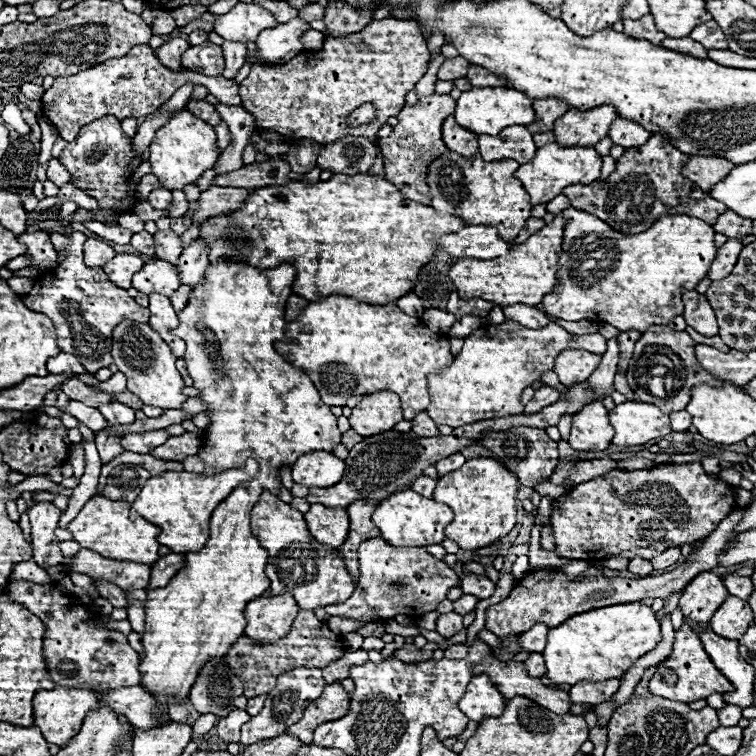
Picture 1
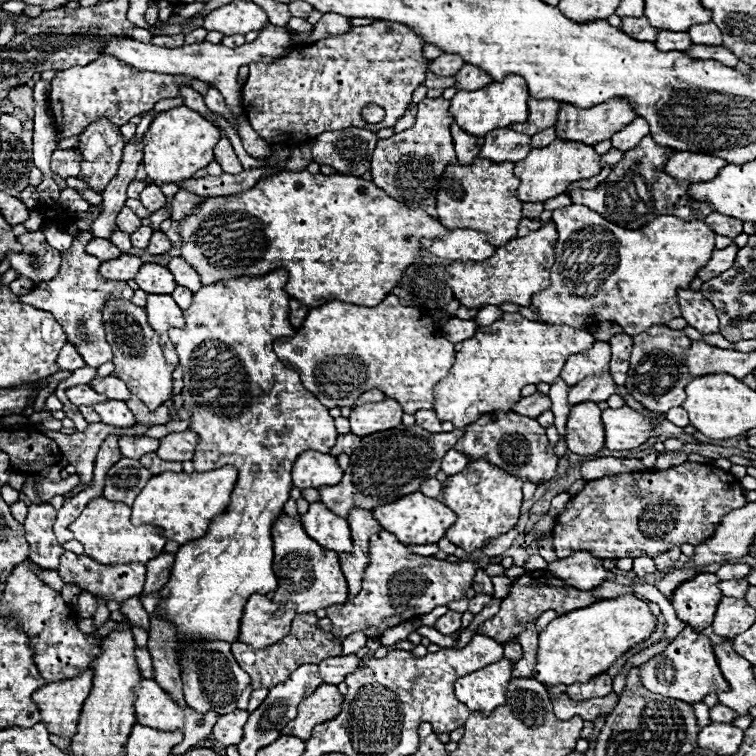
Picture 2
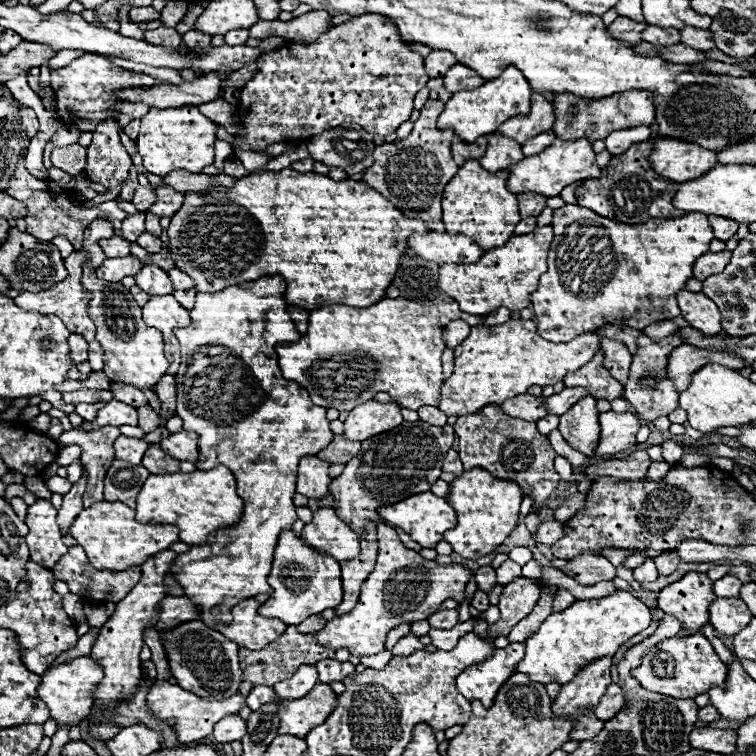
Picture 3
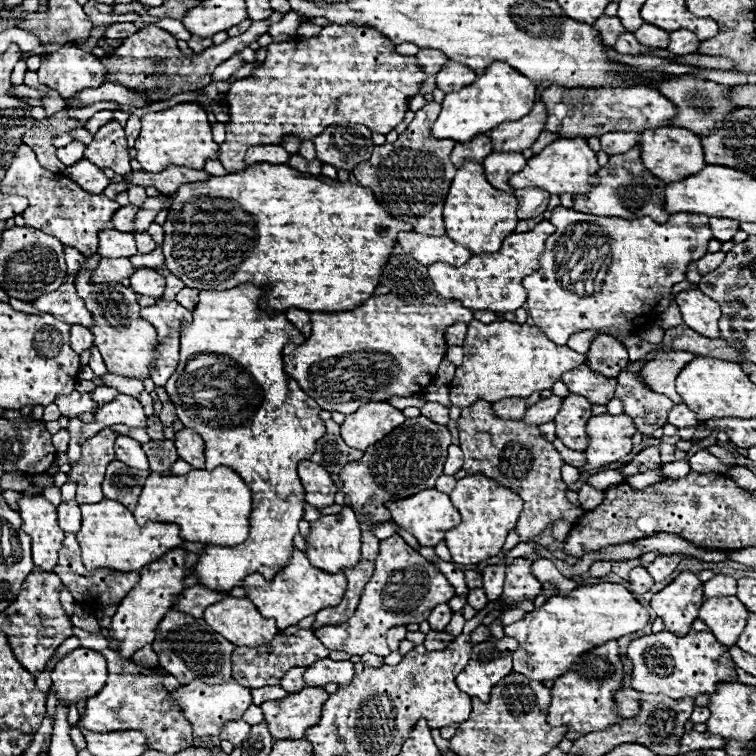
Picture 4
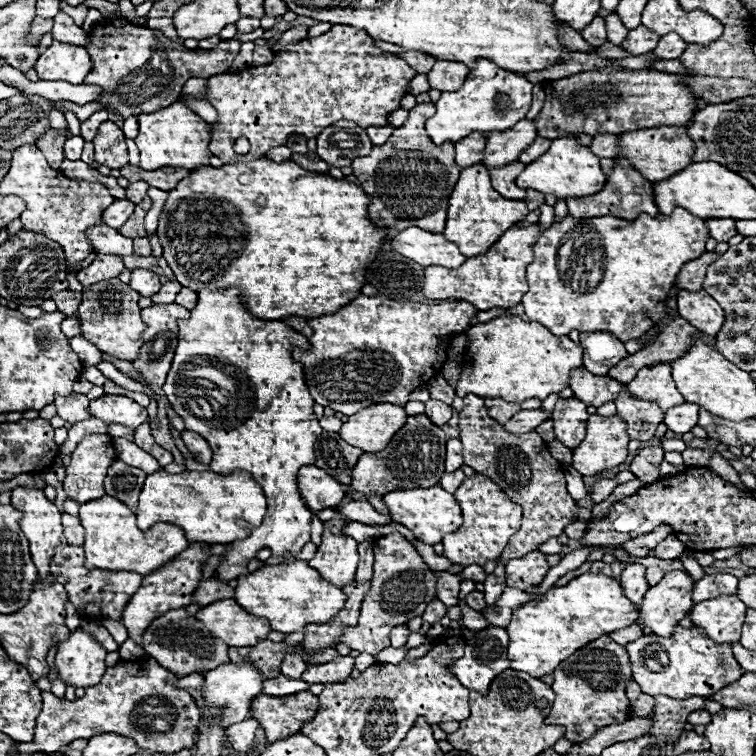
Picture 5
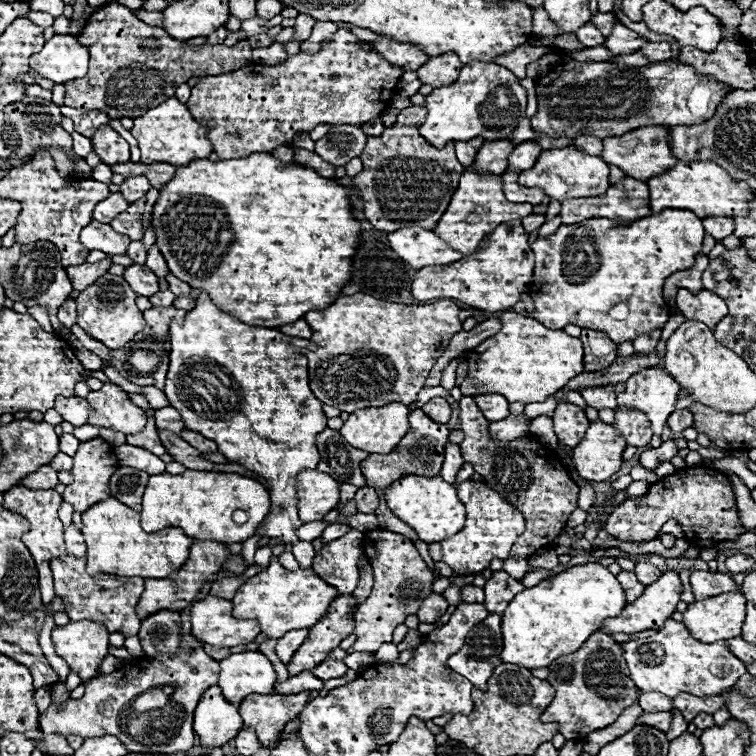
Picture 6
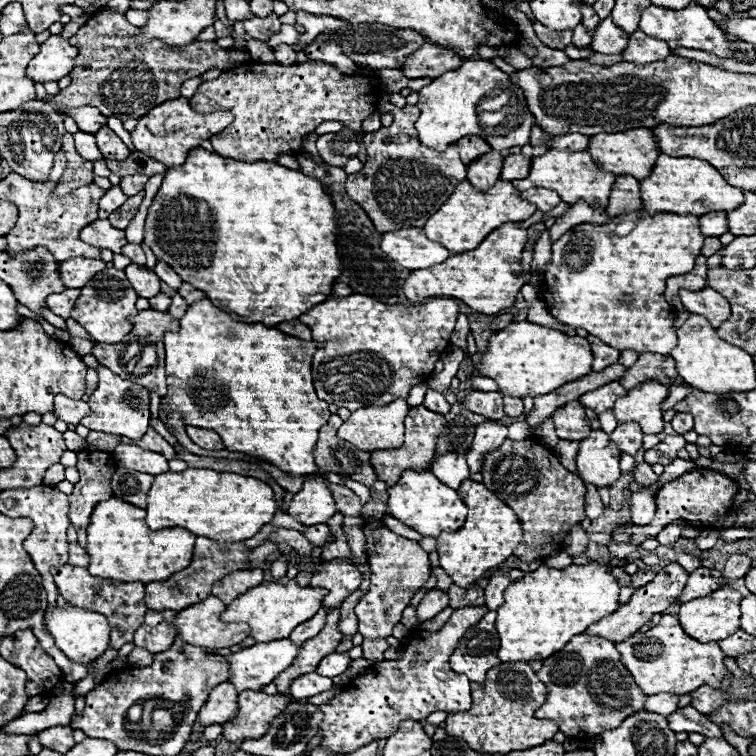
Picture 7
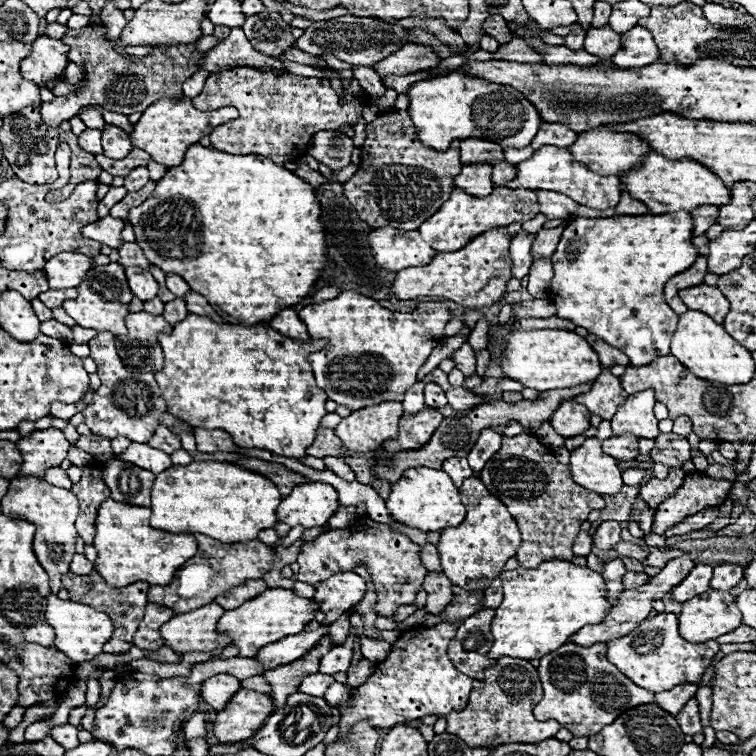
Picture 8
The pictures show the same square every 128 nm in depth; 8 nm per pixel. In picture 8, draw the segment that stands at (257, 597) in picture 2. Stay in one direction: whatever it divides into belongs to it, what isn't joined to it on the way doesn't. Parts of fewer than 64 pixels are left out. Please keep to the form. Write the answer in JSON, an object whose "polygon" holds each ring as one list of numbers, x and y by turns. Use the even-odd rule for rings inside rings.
{"polygon":[[216,602,206,604,202,608,196,608,192,612,186,612,186,614,174,614,166,624,160,626,160,636,164,640,164,646,172,648,176,654,212,652,212,650,220,650,220,648,228,646,230,640,224,638,222,634,218,636,218,632,216,632,216,622,222,614,224,614,224,608,220,608]]}

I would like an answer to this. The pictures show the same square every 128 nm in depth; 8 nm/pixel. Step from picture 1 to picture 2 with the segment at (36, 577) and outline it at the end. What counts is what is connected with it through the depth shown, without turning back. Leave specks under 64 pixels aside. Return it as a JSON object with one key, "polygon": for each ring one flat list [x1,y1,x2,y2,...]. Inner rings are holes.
{"polygon":[[44,570,44,572,40,572,40,578,42,578,50,588,54,588,54,590,62,590,62,588,64,588,64,582,60,580,60,576,58,576,54,570]]}

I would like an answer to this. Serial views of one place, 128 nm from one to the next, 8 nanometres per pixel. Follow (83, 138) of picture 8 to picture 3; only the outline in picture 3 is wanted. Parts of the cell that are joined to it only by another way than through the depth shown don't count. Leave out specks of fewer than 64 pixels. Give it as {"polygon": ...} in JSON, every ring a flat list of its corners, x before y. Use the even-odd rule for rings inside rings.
{"polygon":[[80,144,54,148,50,160,52,160,52,164,56,168,60,168,60,170,64,170,68,174,78,174,86,166,86,148,80,146]]}

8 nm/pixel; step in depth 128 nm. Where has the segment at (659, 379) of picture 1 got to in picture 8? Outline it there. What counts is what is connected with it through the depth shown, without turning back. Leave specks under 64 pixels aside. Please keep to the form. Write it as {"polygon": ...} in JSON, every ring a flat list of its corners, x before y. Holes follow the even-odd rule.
{"polygon":[[632,434,612,436,602,442,602,450,616,460,634,460,638,456,638,438]]}

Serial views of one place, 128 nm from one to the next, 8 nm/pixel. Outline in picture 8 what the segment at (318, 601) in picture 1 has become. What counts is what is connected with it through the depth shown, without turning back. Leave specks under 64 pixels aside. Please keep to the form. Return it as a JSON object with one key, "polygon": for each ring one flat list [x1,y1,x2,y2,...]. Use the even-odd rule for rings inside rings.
{"polygon":[[268,588,266,592,258,594,256,598,238,606,236,610,226,610,224,616,218,620,218,632,232,640,232,646,238,648,240,658,252,658,252,656,256,656,256,652,260,648,264,648,284,636,302,632,304,626,310,620,314,620,316,610,318,610,318,604,312,598,296,596,292,590]]}

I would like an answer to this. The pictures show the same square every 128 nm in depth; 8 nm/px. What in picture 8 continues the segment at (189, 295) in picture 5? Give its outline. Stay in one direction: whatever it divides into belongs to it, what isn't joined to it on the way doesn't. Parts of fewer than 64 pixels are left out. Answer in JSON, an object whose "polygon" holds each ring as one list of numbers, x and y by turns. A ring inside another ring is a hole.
{"polygon":[[176,298,176,300,172,300,172,302,166,302,162,316,164,316,164,320,170,322,170,324,178,324,178,322,182,322,182,320,188,316,186,302,184,302,182,298]]}

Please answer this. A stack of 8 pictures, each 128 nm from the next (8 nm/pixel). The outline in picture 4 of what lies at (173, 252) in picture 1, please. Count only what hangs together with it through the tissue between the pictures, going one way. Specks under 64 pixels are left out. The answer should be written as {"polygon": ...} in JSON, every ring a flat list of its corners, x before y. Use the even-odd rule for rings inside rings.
{"polygon":[[142,232,142,234,136,234,136,248,138,248,140,254,148,254,148,252,152,252,156,248,156,244,146,232]]}

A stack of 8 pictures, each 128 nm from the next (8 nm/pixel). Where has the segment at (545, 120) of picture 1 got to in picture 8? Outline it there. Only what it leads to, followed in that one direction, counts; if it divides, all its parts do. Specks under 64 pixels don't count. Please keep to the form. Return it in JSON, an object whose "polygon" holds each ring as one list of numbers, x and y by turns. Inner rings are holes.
{"polygon":[[466,164,456,176,454,186,472,196,488,196,494,188,490,178,492,178,490,164]]}

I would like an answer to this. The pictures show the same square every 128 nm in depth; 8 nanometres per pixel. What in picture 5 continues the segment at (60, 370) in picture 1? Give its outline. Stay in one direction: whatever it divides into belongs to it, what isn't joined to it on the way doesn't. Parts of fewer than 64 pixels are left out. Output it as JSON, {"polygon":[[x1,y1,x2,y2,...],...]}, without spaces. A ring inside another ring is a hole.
{"polygon":[[68,316,64,322,62,322,62,332,72,338,72,336,80,336,80,320,74,318,74,316]]}

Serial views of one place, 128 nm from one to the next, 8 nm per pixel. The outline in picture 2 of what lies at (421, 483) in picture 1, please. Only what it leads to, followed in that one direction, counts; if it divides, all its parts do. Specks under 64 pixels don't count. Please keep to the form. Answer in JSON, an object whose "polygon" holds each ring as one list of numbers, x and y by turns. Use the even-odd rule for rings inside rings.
{"polygon":[[436,478,426,480,426,482,422,484,420,492,422,492,422,494,426,494,426,496,430,496,430,498,438,498,438,496,440,496,440,492,442,492,442,484,440,484]]}

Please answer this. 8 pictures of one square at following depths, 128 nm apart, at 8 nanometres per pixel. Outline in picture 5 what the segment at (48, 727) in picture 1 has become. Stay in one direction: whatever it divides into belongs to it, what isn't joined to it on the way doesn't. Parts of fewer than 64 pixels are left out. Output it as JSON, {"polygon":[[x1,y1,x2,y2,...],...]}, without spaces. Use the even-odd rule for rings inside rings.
{"polygon":[[76,628,58,644,56,672,74,688,88,688,100,682,106,666,106,648,98,644,86,630]]}

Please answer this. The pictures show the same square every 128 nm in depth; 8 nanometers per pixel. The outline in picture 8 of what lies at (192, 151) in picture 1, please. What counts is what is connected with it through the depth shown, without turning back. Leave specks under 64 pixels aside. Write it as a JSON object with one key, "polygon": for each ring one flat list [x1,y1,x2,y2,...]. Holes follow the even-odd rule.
{"polygon":[[182,96,178,100,164,98,164,100,158,100,156,104,148,106,142,112,142,118,134,124,134,130,132,130,132,146,146,150,152,156,152,160,156,160,158,164,178,166,182,162,188,146,196,144,202,136,210,134,212,128,226,124,228,120,236,120,236,116,238,116,238,112,232,106,218,108,212,112,202,112,202,110,196,110,192,106,192,100,186,96]]}

